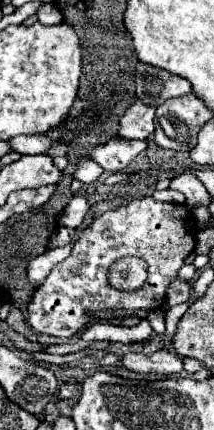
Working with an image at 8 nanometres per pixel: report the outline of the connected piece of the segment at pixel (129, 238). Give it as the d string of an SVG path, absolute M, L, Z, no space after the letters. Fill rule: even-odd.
M144 196L144 198L134 198L128 204L122 204L110 212L104 212L102 216L96 216L90 226L86 226L86 230L80 234L78 242L74 244L72 254L56 264L52 268L52 272L48 274L48 278L36 288L30 304L28 304L28 322L30 326L40 332L40 334L50 334L50 336L58 336L58 338L70 338L76 332L84 329L90 322L90 314L96 310L104 310L104 308L130 308L130 310L138 310L138 308L146 308L146 310L156 310L164 304L164 296L166 296L166 288L168 284L178 276L178 270L184 266L186 258L194 252L196 246L196 220L194 214L182 204L168 204L168 202L158 202L152 196ZM124 256L138 256L148 264L148 278L144 282L144 286L140 290L134 292L122 292L116 290L114 286L110 286L108 282L108 270L114 262L118 262Z

